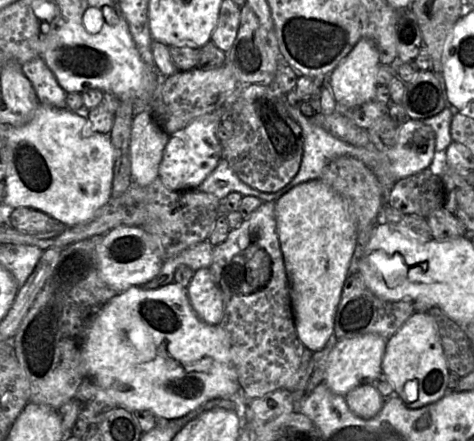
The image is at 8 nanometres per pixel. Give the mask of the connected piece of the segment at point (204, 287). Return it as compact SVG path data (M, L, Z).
M210 267L194 272L187 287L191 306L197 316L206 324L219 325L225 312L221 290L216 285Z

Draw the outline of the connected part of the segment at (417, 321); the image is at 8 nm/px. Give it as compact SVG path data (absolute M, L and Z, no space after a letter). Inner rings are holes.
M414 312L387 340L382 372L391 381L396 395L411 409L437 402L449 391L450 370L435 321L429 312Z

